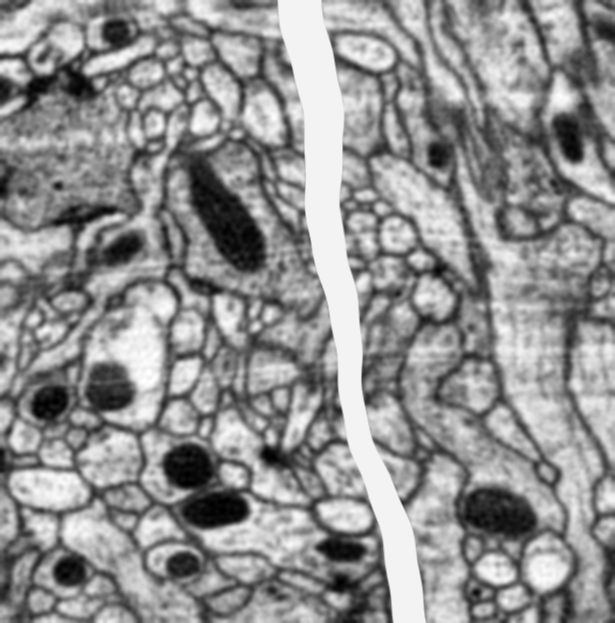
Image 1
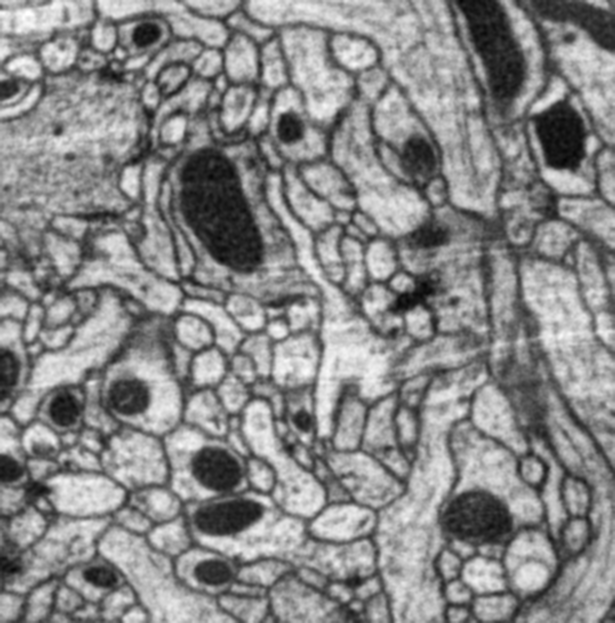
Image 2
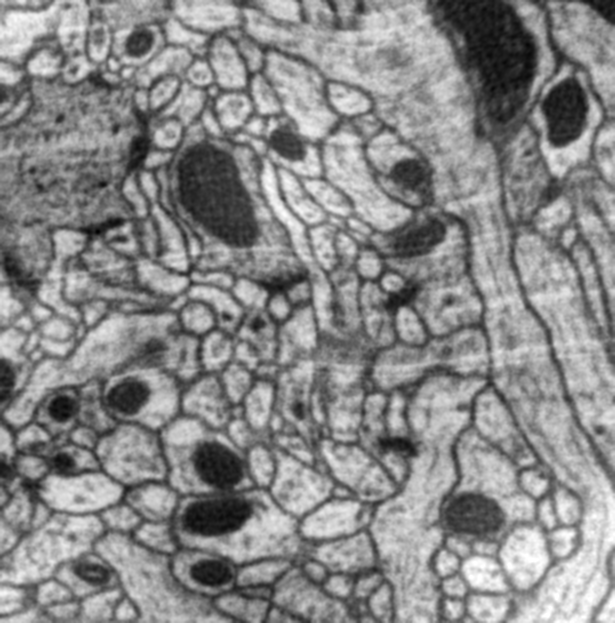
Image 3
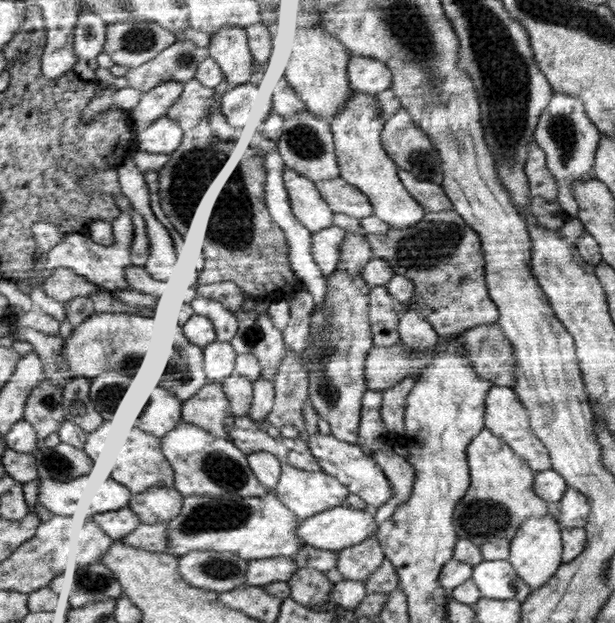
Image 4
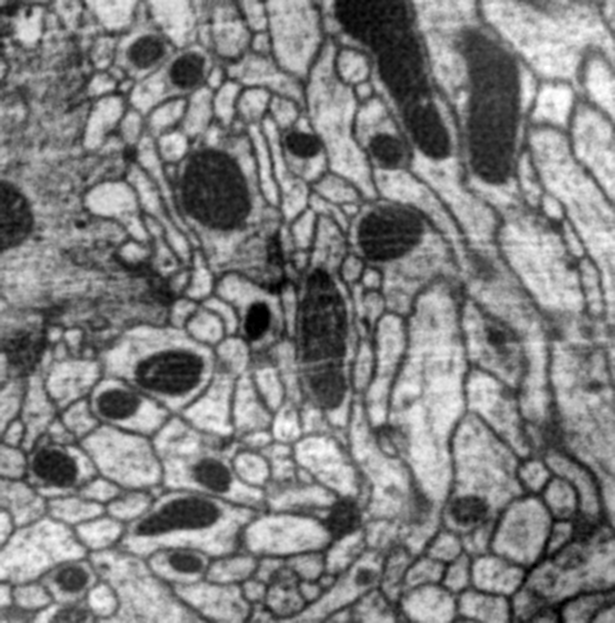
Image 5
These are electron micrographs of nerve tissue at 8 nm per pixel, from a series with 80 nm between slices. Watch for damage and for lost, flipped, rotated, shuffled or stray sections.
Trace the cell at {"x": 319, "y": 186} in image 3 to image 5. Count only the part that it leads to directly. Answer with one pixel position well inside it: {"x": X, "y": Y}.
{"x": 336, "y": 189}

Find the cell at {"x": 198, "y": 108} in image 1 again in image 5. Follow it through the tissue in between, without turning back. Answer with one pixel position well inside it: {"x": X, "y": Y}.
{"x": 254, "y": 104}

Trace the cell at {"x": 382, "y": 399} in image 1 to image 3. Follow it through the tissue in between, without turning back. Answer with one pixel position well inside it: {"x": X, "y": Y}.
{"x": 373, "y": 434}

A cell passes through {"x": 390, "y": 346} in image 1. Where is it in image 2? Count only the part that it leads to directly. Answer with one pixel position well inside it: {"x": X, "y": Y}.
{"x": 353, "y": 355}

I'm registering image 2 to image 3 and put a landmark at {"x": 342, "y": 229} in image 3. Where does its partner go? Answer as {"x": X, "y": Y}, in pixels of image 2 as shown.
{"x": 347, "y": 229}

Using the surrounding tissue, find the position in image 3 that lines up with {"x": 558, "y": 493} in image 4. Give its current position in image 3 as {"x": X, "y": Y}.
{"x": 544, "y": 491}

